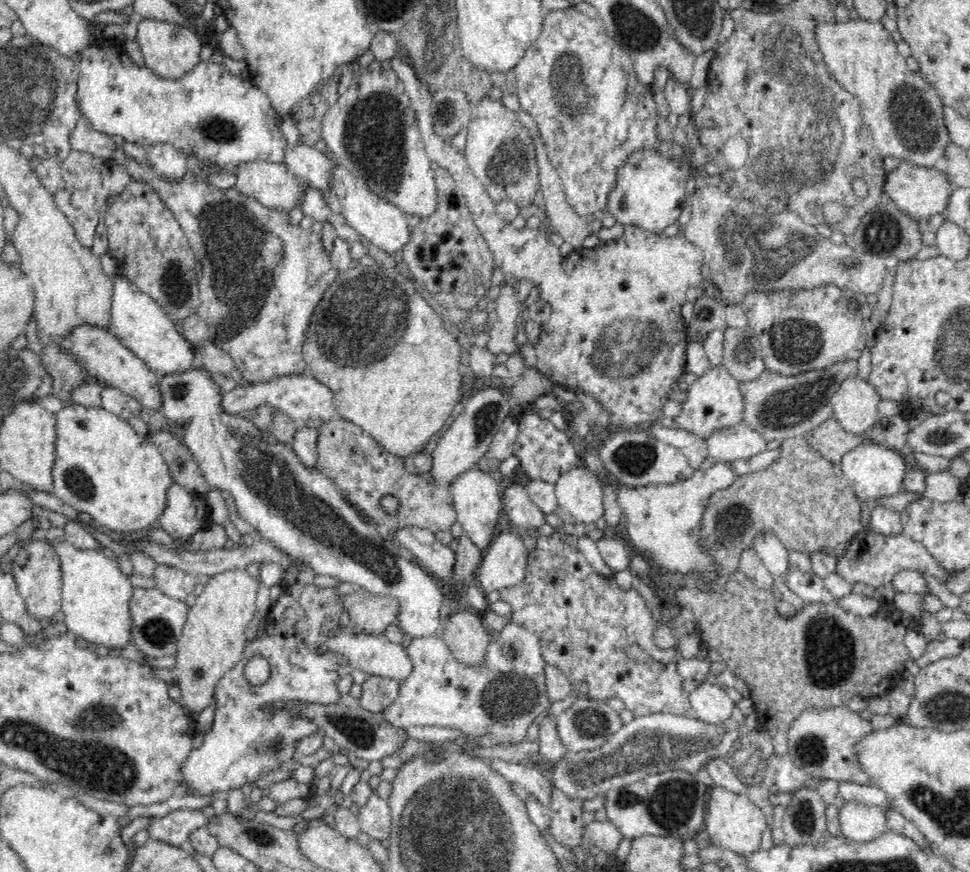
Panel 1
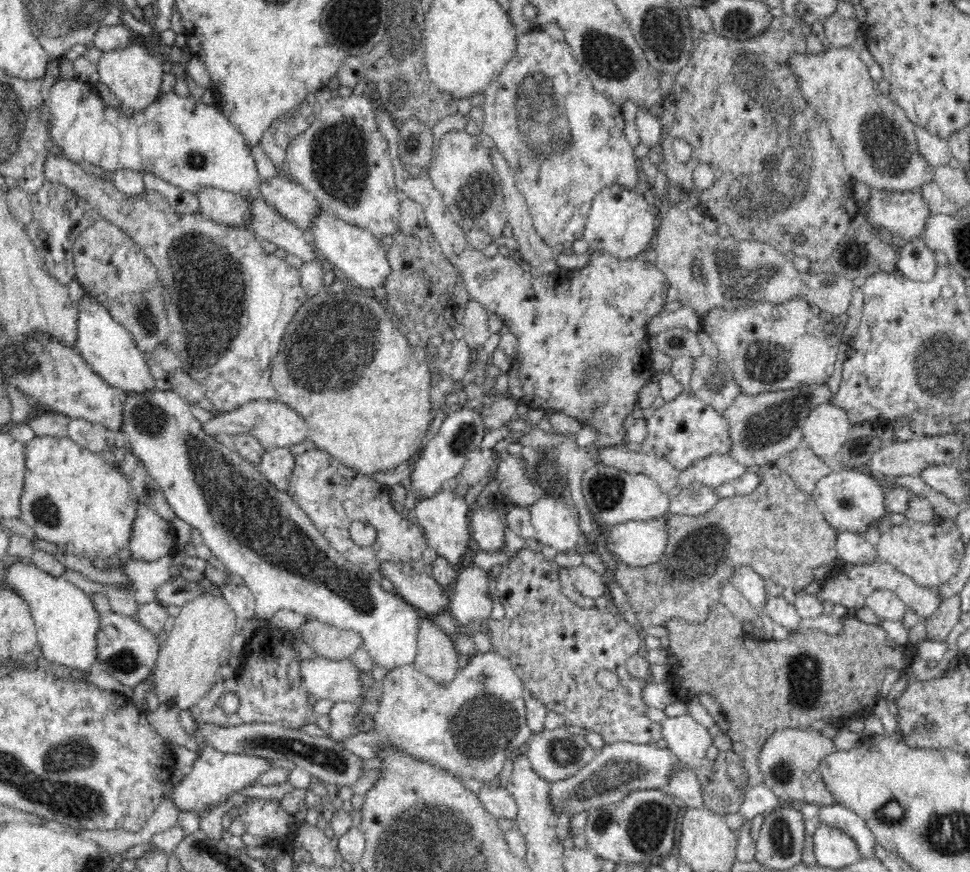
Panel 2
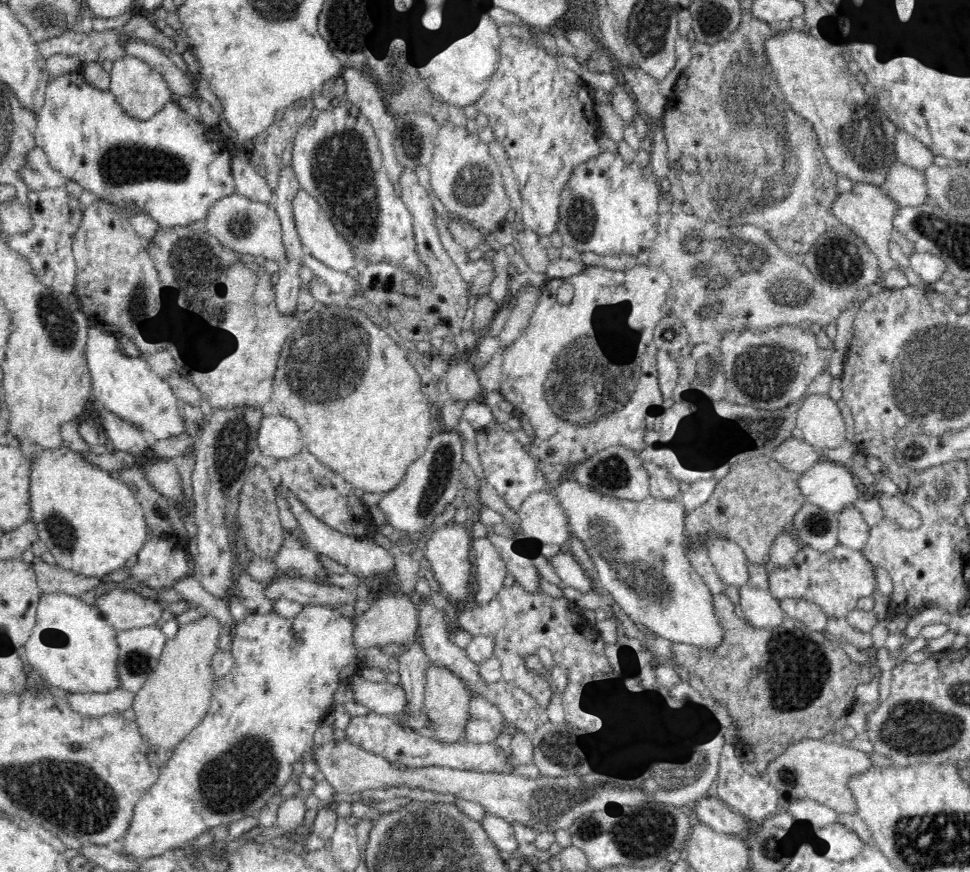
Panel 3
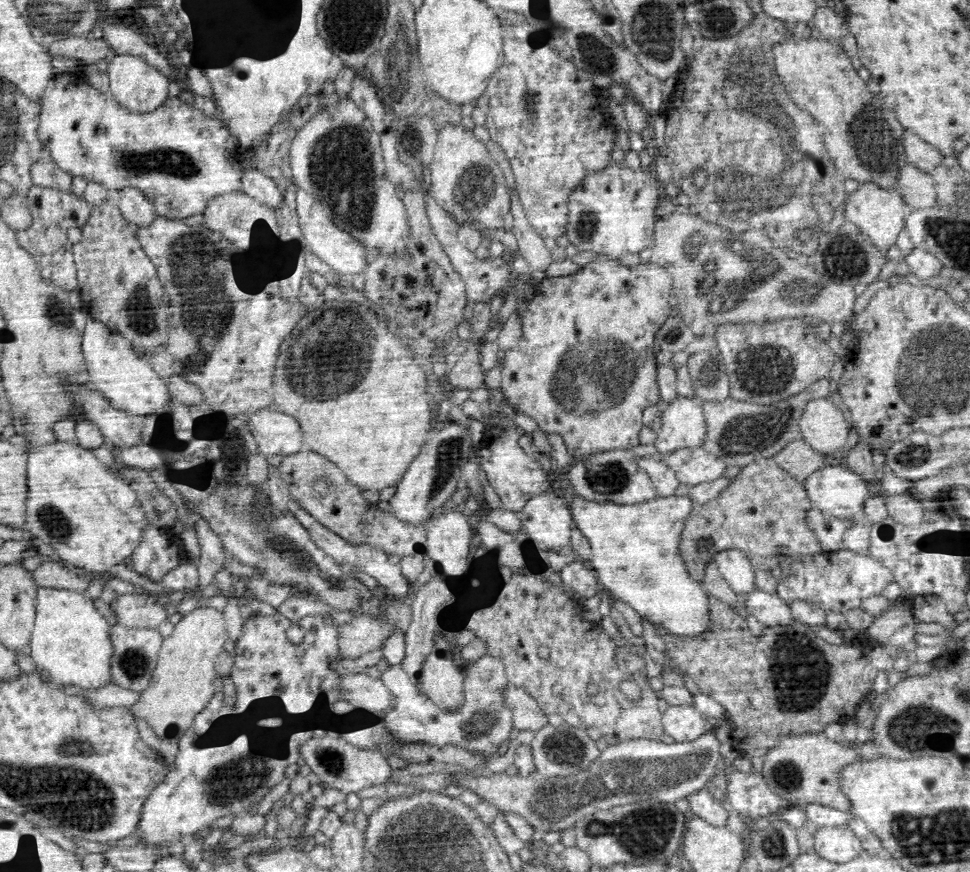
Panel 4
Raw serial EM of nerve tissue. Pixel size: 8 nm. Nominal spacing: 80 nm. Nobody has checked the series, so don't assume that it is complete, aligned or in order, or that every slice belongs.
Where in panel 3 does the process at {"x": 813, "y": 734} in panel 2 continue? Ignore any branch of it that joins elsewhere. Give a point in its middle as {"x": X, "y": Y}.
{"x": 818, "y": 769}

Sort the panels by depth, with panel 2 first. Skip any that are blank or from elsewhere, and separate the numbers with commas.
2, 1, 4, 3

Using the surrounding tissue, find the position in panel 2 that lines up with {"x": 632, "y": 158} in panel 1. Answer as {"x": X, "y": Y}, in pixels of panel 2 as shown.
{"x": 599, "y": 184}

